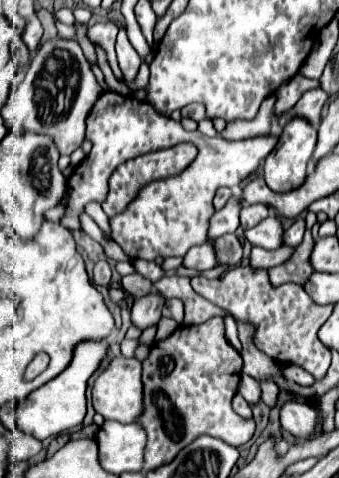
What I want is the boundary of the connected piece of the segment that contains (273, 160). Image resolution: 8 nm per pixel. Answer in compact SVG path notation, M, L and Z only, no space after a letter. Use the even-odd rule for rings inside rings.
M293 118L285 128L283 128L283 134L281 134L281 140L277 142L277 146L273 148L273 152L265 158L265 164L263 164L263 174L265 174L265 182L267 186L273 190L273 192L291 192L291 190L297 190L305 178L307 178L307 162L311 160L311 154L313 154L313 148L315 148L315 142L317 142L317 132L315 128L303 120L303 118Z

